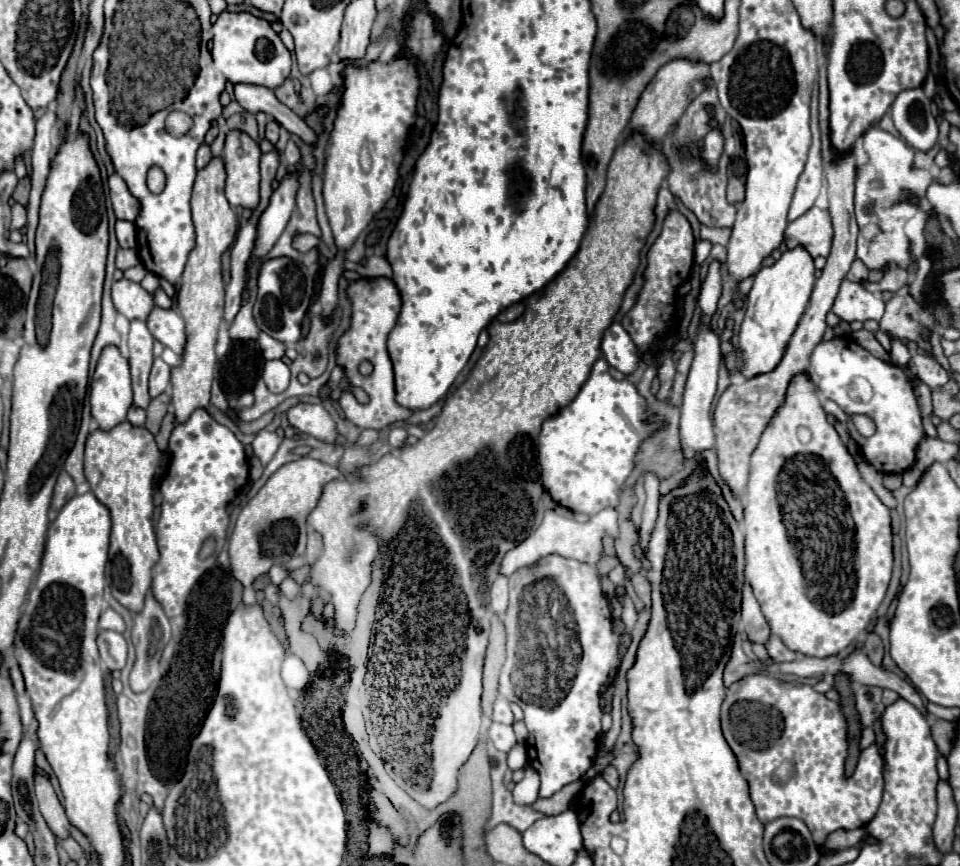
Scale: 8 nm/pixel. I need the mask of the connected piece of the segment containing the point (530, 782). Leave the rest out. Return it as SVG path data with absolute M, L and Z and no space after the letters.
M533 768L525 770L525 778L513 788L513 798L517 804L533 804L539 798L541 780L537 780L537 772Z

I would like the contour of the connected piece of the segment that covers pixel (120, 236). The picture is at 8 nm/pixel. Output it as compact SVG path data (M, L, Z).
M117 220L115 232L117 232L117 240L119 240L121 248L135 248L137 246L137 228L133 222Z

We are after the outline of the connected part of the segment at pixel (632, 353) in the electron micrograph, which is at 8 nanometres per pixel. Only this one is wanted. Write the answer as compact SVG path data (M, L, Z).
M615 322L607 328L601 348L603 348L603 356L609 362L609 366L617 368L625 376L629 376L637 370L641 354L637 350L635 342L631 340L631 336L627 334L627 330L619 322Z

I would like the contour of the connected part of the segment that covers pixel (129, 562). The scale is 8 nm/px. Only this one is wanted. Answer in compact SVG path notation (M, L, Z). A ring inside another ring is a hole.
M121 422L117 428L103 432L95 430L85 446L85 476L93 494L109 508L113 530L109 548L109 578L111 594L131 614L143 608L145 596L151 588L151 570L159 560L157 540L153 530L153 476L161 460L161 452L153 434L147 428L135 428Z

